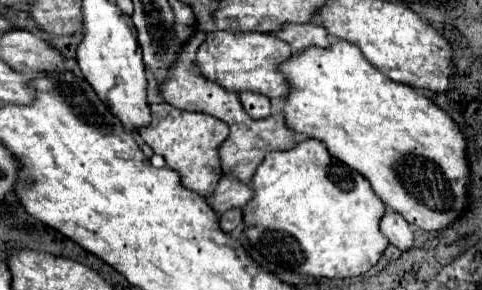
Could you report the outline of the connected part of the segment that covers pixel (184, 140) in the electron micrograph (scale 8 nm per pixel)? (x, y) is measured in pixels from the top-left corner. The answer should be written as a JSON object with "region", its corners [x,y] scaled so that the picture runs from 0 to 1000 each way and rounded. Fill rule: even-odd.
{"region":[[[309,359],[309,372],[313,428],[288,441],[288,469],[317,510],[322,531],[334,531],[342,545],[346,579],[363,586],[376,607],[376,634],[384,634],[384,648],[409,669],[434,662],[434,648],[442,648],[442,634],[450,634],[459,614],[450,510],[475,462],[471,428],[434,393],[371,379],[355,359]]]}

